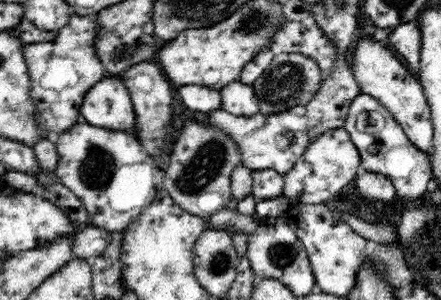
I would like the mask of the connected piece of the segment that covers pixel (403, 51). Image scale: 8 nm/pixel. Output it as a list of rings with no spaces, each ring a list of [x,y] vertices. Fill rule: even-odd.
[[[417,18],[406,24],[395,26],[388,35],[387,44],[395,49],[397,55],[404,60],[410,72],[417,78],[420,72],[420,57],[422,46],[422,31],[418,27]]]

